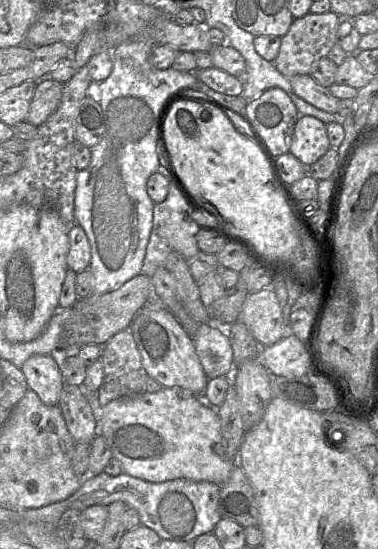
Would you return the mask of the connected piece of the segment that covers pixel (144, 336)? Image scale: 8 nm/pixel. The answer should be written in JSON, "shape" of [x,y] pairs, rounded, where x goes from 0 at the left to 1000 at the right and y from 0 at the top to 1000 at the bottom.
{"shape":[[[381,557],[339,597],[362,627],[389,683],[431,705],[474,703],[534,725],[553,689],[519,643],[511,619],[447,565],[397,565]]]}

